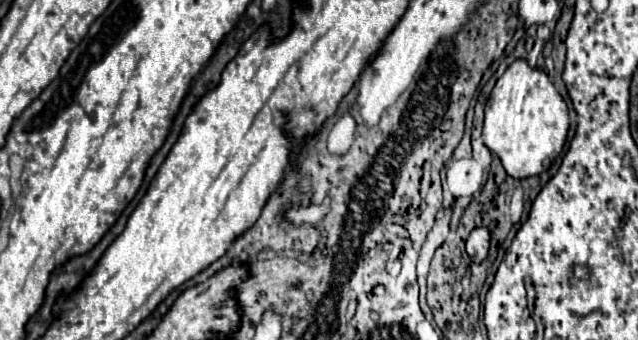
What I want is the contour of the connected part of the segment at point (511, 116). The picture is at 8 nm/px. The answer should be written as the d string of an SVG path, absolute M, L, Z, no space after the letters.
M515 60L497 80L487 104L483 142L497 154L503 168L513 178L529 178L545 172L561 154L569 132L569 108L551 78L541 68L531 68L527 60Z

